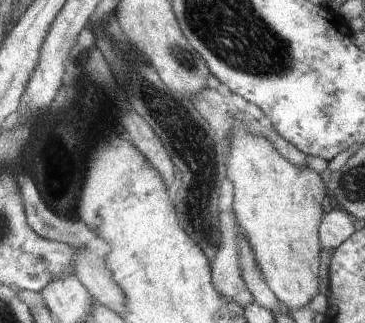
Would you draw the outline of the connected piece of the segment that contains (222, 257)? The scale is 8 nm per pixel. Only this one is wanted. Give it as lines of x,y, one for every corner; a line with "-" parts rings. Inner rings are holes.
227,178
219,185
218,190
218,219
220,230
220,241
212,260
212,283
216,291
233,299
242,307
255,303
255,297
249,292
248,285
245,284
243,272
240,268
240,244
238,243
238,230
236,216
233,210
235,202
235,185

